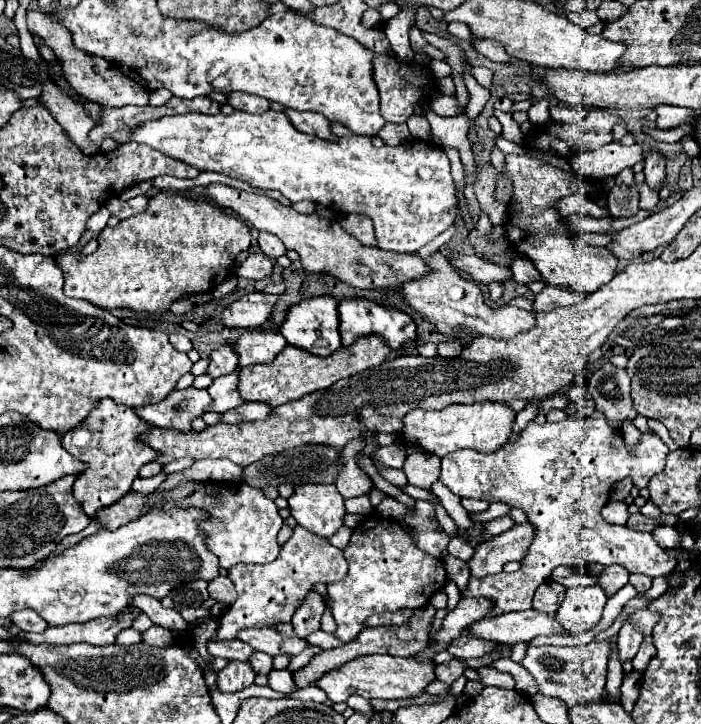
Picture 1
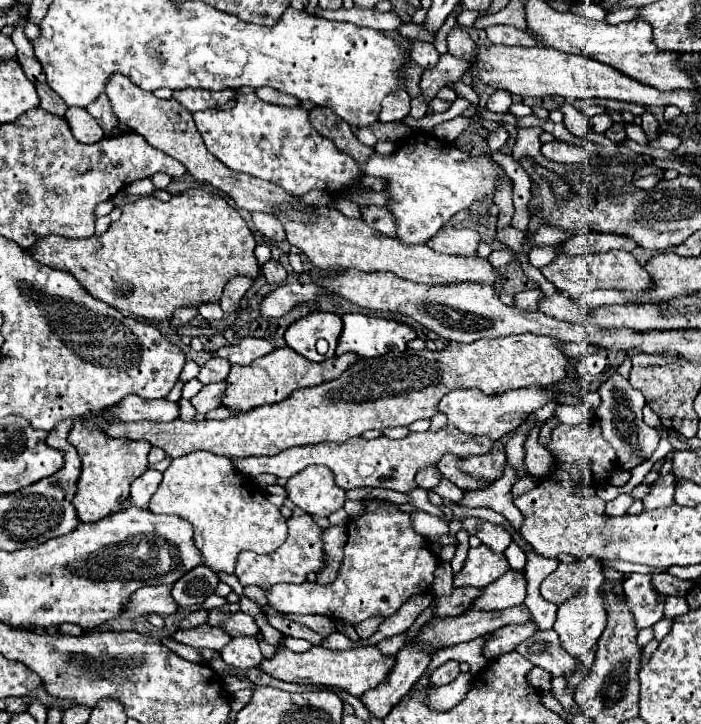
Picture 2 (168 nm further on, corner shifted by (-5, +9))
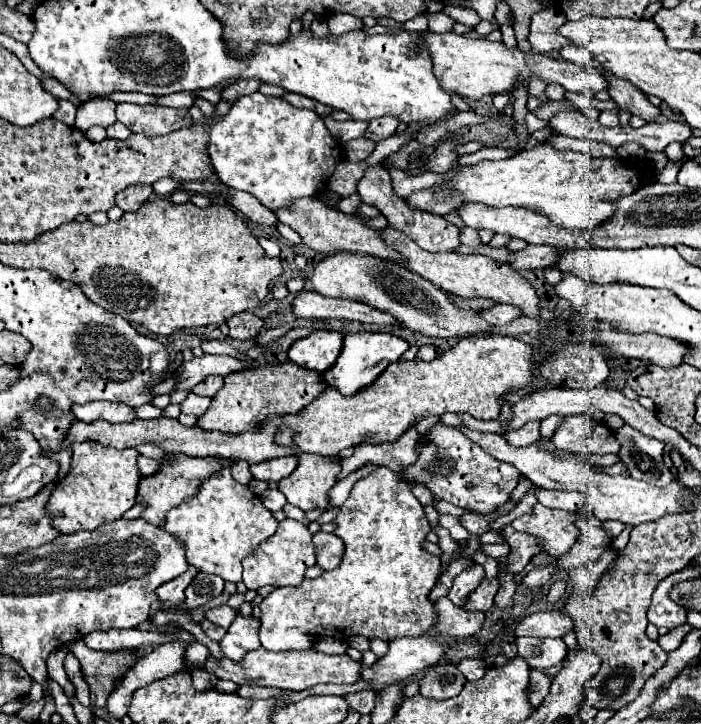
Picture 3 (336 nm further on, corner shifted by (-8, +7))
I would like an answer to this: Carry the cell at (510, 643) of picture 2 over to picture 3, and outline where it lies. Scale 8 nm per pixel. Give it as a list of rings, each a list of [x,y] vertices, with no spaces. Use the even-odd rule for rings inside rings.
[[[540,611],[532,613],[518,621],[514,635],[516,637],[564,637],[572,629],[572,619],[560,615],[558,611]]]

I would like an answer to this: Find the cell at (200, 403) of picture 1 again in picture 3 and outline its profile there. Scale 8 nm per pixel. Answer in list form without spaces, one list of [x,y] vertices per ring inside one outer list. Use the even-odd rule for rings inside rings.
[[[92,401],[84,405],[74,405],[72,413],[76,419],[92,423],[92,421],[108,421],[108,423],[128,423],[136,419],[134,409],[130,409],[126,403],[108,403],[108,401]]]

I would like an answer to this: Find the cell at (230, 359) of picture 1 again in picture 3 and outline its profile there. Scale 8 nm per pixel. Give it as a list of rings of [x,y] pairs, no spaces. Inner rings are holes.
[[[210,375],[208,379],[204,379],[204,383],[198,383],[198,385],[192,389],[192,393],[214,397],[214,395],[218,393],[218,389],[222,387],[222,383],[224,383],[224,379],[222,379],[220,375]]]

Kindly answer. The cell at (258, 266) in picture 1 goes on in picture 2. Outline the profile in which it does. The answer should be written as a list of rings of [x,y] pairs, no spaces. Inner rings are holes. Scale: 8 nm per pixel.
[[[273,259],[263,265],[263,275],[269,285],[283,285],[283,281],[287,279],[287,271],[283,269],[283,265]]]

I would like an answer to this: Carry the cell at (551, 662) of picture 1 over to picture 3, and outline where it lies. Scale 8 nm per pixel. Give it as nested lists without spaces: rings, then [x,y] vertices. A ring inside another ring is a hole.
[[[518,637],[518,655],[532,667],[532,669],[546,669],[560,665],[566,657],[566,643],[558,637]]]

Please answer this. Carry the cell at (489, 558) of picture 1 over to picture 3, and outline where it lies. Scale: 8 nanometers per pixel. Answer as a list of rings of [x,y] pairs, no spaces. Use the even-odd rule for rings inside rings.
[[[474,563],[470,569],[466,569],[464,573],[460,573],[456,579],[454,579],[454,585],[448,593],[448,599],[454,603],[454,605],[462,605],[464,599],[468,597],[470,591],[474,591],[480,581],[484,579],[484,567]]]

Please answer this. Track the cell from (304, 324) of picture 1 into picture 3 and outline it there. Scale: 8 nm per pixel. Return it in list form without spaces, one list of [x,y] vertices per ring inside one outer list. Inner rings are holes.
[[[316,329],[288,349],[288,359],[300,367],[324,373],[340,355],[344,335],[340,331]]]

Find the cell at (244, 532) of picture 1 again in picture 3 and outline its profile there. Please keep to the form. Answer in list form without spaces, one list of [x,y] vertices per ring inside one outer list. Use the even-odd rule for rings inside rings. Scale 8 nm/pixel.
[[[218,459],[218,463],[222,465],[218,473],[204,479],[192,497],[168,511],[164,529],[184,543],[186,559],[192,567],[238,583],[242,581],[242,559],[256,551],[256,547],[278,529],[278,521],[274,513],[262,505],[260,497],[252,495],[246,485],[234,481],[230,475],[230,461]]]

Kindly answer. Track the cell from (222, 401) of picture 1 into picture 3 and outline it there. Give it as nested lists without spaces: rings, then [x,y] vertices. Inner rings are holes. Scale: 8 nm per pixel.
[[[188,393],[188,397],[182,401],[182,413],[192,413],[196,417],[204,415],[212,403],[212,397],[198,397],[194,393]]]

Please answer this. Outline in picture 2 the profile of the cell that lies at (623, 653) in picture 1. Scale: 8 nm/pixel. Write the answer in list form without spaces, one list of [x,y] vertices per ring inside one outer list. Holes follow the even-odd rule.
[[[629,575],[623,583],[623,591],[629,599],[629,609],[635,615],[637,629],[655,625],[665,617],[665,597],[653,587],[649,575]]]

